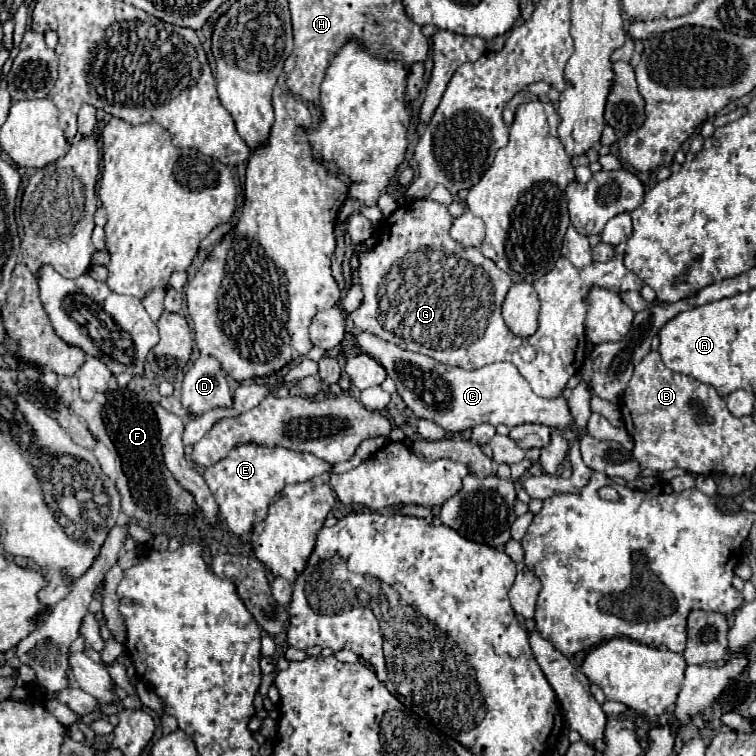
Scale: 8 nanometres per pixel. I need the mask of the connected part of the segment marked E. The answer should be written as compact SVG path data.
M240 445L232 449L226 459L208 467L204 471L204 479L216 497L216 503L220 507L220 517L226 521L228 529L236 535L244 535L254 527L254 523L264 521L268 505L286 485L302 483L328 471L332 471L332 465L314 457L312 453L288 451L282 447Z

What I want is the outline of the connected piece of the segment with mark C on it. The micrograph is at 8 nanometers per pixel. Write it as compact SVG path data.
M360 333L356 343L364 353L380 359L380 363L388 371L388 377L396 381L398 393L404 399L406 407L418 419L430 419L450 433L460 433L480 423L490 423L494 427L498 423L504 423L508 427L516 427L522 423L542 423L552 429L564 431L574 421L568 409L568 401L562 395L554 399L538 397L512 363L504 361L484 365L476 371L464 371L458 367L436 363L426 355L404 351L398 345L380 341L378 337L368 333Z

